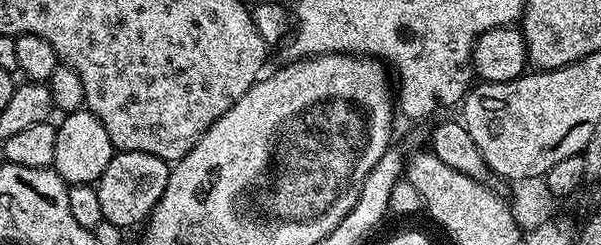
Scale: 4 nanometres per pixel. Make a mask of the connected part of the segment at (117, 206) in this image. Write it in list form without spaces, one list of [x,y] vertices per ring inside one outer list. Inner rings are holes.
[[[123,150],[114,153],[111,164],[107,164],[107,168],[95,183],[105,221],[122,228],[137,225],[140,227],[148,219],[155,204],[159,204],[163,196],[163,188],[167,188],[170,169],[170,163],[159,156],[151,156],[151,152]]]

